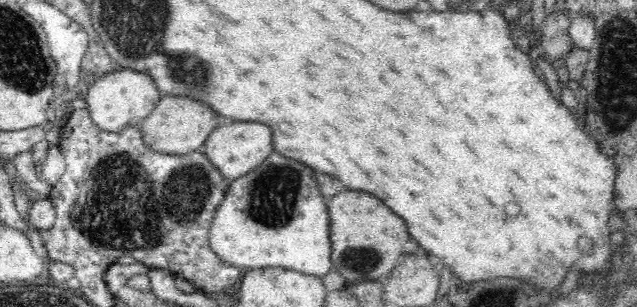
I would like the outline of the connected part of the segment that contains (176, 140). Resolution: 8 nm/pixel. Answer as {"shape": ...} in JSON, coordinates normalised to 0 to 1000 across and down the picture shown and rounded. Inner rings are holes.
{"shape":[[[262,306],[256,309],[239,371],[223,397],[223,427],[229,466],[242,485],[264,502],[292,502],[316,489],[339,410],[342,371],[327,332],[295,309]]]}

